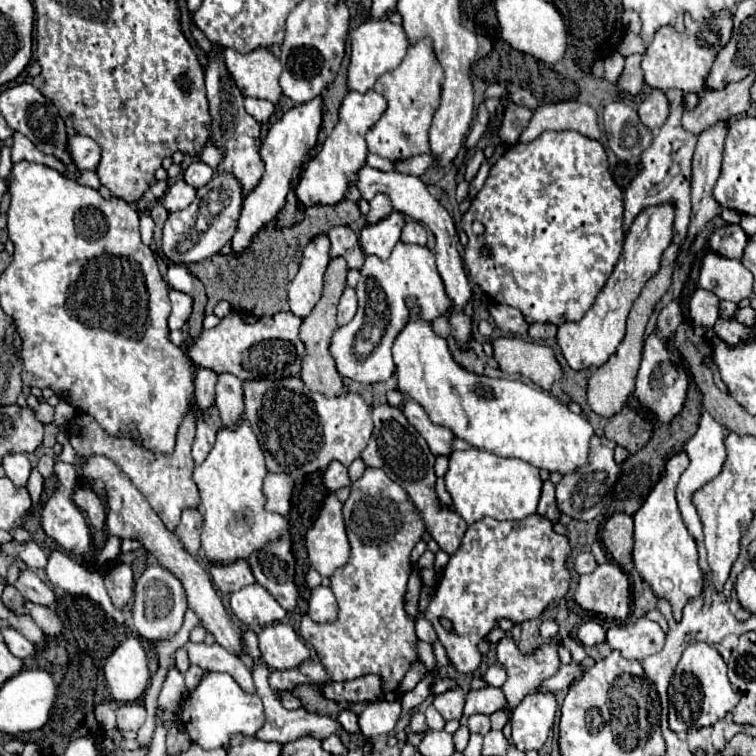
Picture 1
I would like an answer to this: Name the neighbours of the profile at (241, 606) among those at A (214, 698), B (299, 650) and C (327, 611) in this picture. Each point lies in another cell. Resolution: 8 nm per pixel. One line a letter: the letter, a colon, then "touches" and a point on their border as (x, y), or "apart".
A: apart
B: touches (271, 623)
C: apart

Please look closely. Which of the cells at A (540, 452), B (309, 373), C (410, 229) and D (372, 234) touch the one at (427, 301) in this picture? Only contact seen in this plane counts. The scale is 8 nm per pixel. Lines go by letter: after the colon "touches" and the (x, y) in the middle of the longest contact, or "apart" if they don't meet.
A: touches (406, 323)
B: touches (332, 356)
C: touches (412, 243)
D: touches (387, 257)

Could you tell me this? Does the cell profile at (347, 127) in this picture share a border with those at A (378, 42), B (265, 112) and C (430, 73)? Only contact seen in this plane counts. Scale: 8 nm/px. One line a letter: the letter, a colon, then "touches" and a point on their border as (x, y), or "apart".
A: touches (360, 91)
B: apart
C: touches (378, 118)

